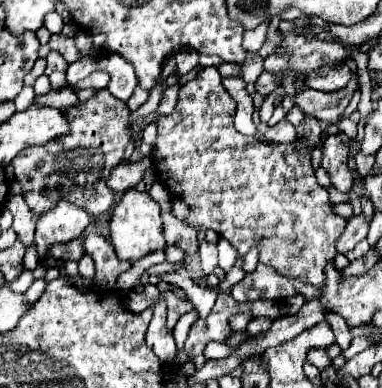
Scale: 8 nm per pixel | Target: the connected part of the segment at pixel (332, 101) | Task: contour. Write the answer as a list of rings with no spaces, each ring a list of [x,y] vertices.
[[[352,75],[348,85],[340,91],[324,93],[324,91],[314,91],[314,89],[304,89],[304,93],[298,93],[294,99],[290,95],[284,97],[282,105],[274,109],[272,119],[268,121],[268,127],[280,123],[284,119],[284,113],[292,107],[298,105],[307,115],[314,115],[320,121],[326,121],[329,124],[336,124],[340,120],[340,115],[348,107],[348,101],[352,95],[358,91],[358,77]]]

